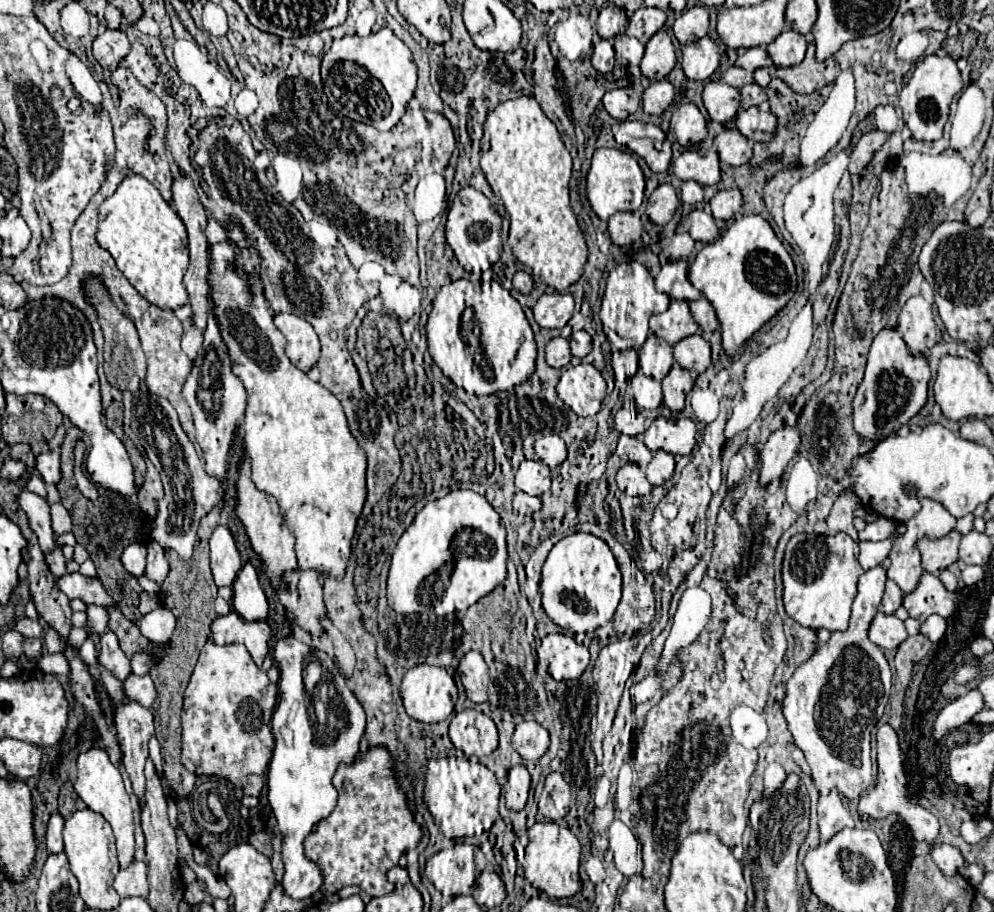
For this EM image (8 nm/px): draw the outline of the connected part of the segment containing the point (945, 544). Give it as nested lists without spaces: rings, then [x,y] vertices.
[[[955,529],[949,531],[941,539],[921,537],[917,541],[917,547],[923,557],[923,569],[929,573],[939,573],[941,569],[947,569],[951,563],[955,563],[959,539],[961,539],[961,535]]]

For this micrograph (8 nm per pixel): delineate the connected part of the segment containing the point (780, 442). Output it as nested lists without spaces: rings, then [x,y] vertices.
[[[783,427],[769,437],[769,441],[765,443],[759,455],[759,461],[761,461],[759,483],[761,485],[769,485],[773,479],[783,475],[787,463],[797,455],[799,441],[801,439],[795,427]]]

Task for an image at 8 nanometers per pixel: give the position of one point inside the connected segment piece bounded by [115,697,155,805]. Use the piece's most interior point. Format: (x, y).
(134, 724)

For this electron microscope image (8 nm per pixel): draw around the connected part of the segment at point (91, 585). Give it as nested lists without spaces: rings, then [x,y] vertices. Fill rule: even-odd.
[[[67,573],[61,579],[57,579],[57,585],[59,585],[59,589],[63,589],[63,593],[69,599],[81,599],[87,605],[95,603],[101,607],[115,607],[117,605],[97,577],[91,579],[81,573]]]

